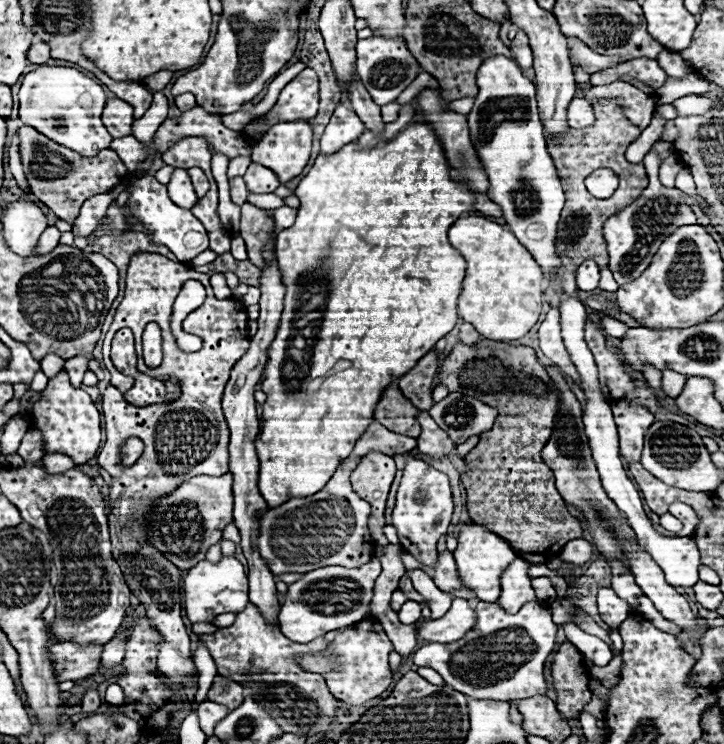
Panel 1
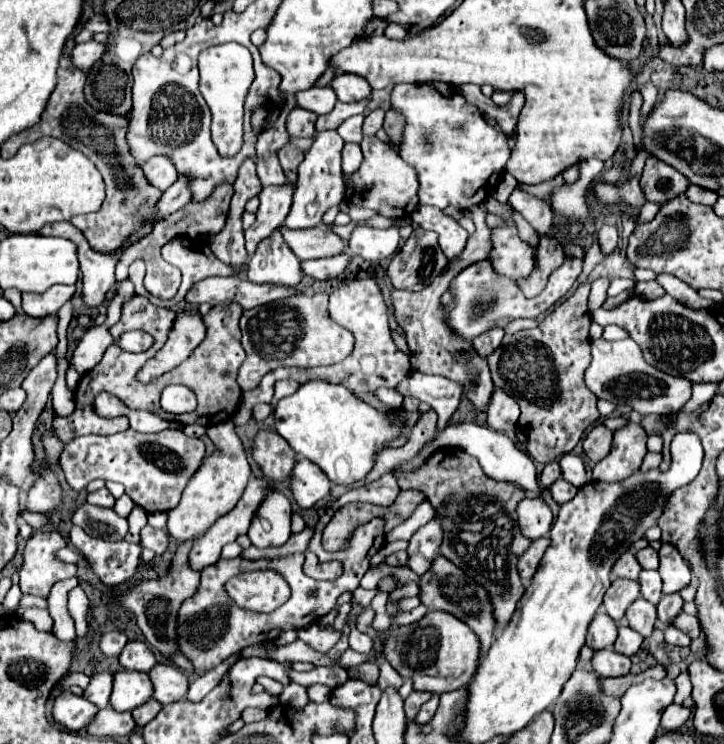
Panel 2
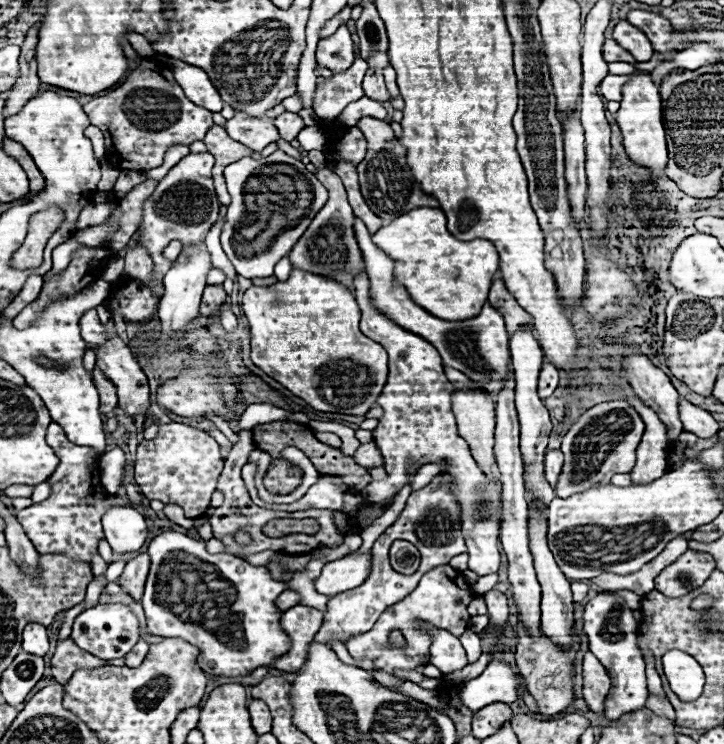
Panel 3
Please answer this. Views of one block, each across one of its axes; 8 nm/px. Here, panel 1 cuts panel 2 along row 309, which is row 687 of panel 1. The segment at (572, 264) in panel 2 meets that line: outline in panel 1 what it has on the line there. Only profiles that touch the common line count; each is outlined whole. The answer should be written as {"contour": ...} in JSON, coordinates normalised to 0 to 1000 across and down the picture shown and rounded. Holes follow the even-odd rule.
{"contour":[[[735,806],[718,817],[713,825],[696,823],[688,812],[657,812],[657,839],[641,858],[624,866],[588,866],[577,871],[569,884],[577,898],[599,898],[622,925],[652,935],[652,938],[682,938],[682,941],[718,941],[740,933],[754,933],[757,919],[751,911],[751,890],[765,874],[771,841],[762,836],[762,825],[749,806]]]}

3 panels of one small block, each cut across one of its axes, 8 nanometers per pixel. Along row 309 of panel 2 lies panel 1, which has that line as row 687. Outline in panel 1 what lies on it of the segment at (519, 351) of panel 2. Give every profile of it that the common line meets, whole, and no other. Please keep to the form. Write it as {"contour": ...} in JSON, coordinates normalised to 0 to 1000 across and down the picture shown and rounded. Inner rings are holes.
{"contour":[[[779,863],[771,871],[762,890],[762,911],[771,930],[771,957],[776,957],[782,968],[798,965],[801,954],[818,935],[818,930],[812,927],[818,909],[807,895],[804,879],[787,863]]]}

